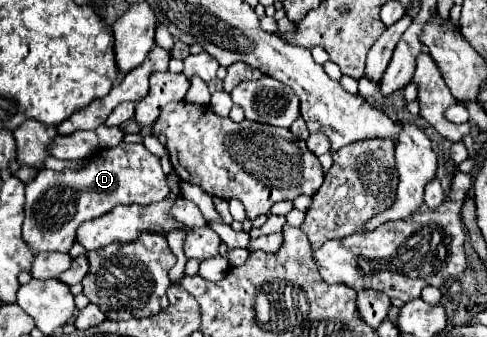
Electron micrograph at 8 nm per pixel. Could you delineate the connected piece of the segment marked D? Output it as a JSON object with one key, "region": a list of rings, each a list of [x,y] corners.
{"region":[[[121,142],[115,148],[95,152],[79,170],[39,170],[37,176],[25,184],[25,220],[21,234],[33,254],[67,252],[75,242],[75,230],[81,222],[103,216],[117,204],[149,206],[167,196],[167,176],[161,170],[159,158],[143,144]]]}

